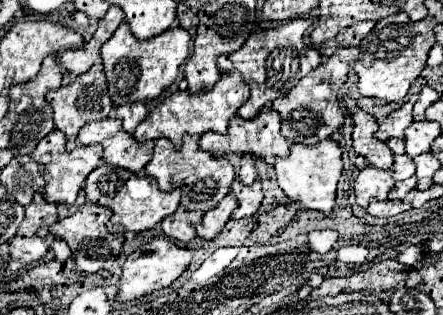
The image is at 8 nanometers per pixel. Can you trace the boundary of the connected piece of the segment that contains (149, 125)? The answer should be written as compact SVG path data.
M236 72L222 74L220 84L216 84L216 88L212 88L210 92L188 94L184 90L184 92L176 92L170 98L166 98L160 106L156 106L146 116L146 120L142 124L136 126L134 138L138 142L168 138L176 148L180 148L180 142L182 142L184 134L190 134L190 136L202 136L204 132L226 134L232 116L236 116L238 108L248 100L248 96L250 96L248 86L240 80L240 76L236 76Z

